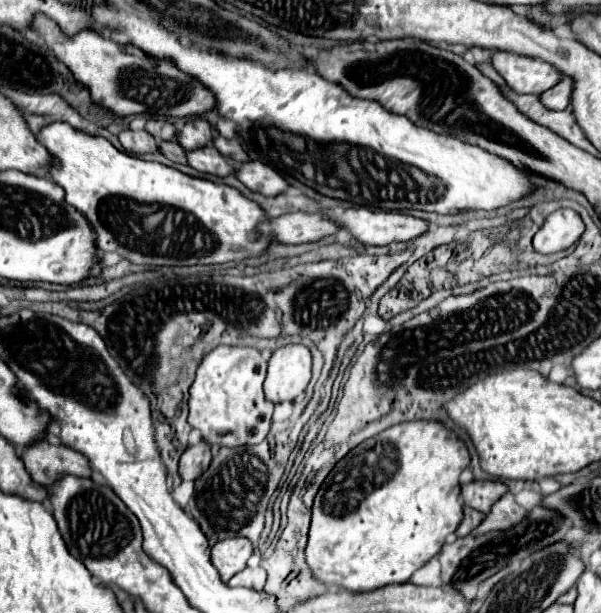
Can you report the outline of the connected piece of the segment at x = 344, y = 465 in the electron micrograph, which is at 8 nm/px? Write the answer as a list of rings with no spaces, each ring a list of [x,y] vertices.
[[[402,422],[350,450],[320,486],[304,550],[312,576],[322,584],[338,584],[348,592],[370,592],[388,584],[408,582],[410,576],[432,560],[446,536],[462,520],[460,474],[470,464],[466,446],[440,422]]]

